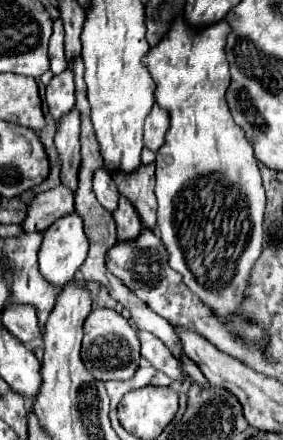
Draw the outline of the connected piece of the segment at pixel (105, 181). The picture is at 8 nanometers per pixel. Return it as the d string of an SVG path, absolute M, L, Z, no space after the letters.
M99 168L95 172L93 178L93 190L97 194L97 200L101 202L103 208L107 208L109 212L113 212L119 204L119 192L117 192L117 184L113 184L113 178L109 172L105 172L105 168Z

